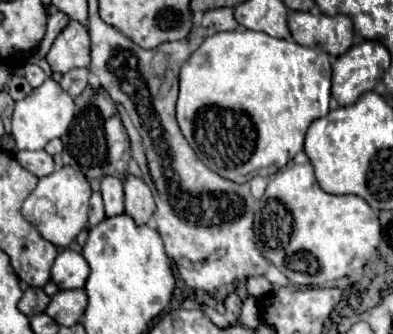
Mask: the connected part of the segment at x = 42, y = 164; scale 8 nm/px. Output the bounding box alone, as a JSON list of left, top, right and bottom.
[16,150,54,178]

